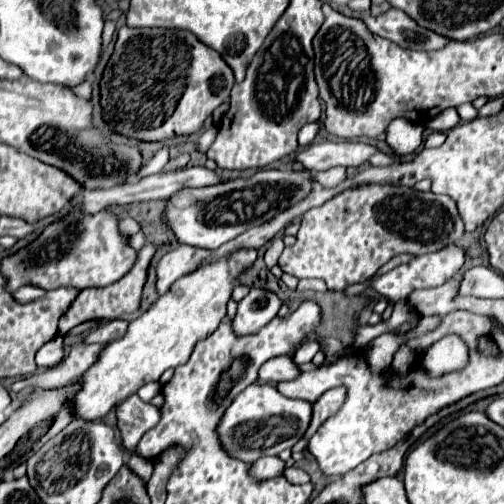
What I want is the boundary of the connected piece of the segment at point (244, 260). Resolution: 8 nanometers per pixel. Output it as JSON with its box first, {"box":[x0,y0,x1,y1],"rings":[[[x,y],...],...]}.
{"box":[72,249,256,421],"rings":[[[246,249],[178,279],[166,295],[160,295],[146,313],[130,323],[128,333],[122,339],[106,343],[94,365],[82,373],[78,379],[82,389],[72,399],[72,415],[86,421],[102,419],[142,385],[158,381],[166,369],[184,365],[192,355],[194,345],[216,331],[226,315],[226,301],[234,287],[232,281],[254,261],[256,249]]]}

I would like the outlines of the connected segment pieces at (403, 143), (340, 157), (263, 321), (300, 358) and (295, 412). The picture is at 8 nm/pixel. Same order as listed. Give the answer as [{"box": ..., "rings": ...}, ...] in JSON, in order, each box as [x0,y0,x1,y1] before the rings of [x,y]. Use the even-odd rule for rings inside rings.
[{"box":[386,117,424,155],"rings":[[[398,117],[388,125],[386,141],[398,155],[406,155],[418,149],[418,145],[422,143],[422,131],[424,131],[422,125],[416,125],[404,117]]]},{"box":[296,141,378,171],"rings":[[[322,141],[300,149],[296,153],[296,161],[300,161],[306,169],[326,171],[336,165],[360,167],[376,153],[378,147],[360,141]]]},{"box":[232,289,282,337],"rings":[[[250,289],[250,293],[238,303],[238,311],[232,321],[234,333],[238,337],[258,333],[264,325],[268,325],[276,317],[280,305],[282,301],[274,291]]]},{"box":[294,341,320,365],"rings":[[[310,341],[310,343],[302,345],[302,347],[296,351],[296,355],[294,355],[294,361],[296,361],[298,365],[302,365],[302,363],[308,363],[308,361],[312,361],[312,357],[314,357],[318,351],[320,351],[320,345],[318,345],[318,343],[314,343],[314,341]]]},{"box":[216,383,312,463],"rings":[[[254,383],[246,387],[224,411],[216,433],[220,437],[222,449],[230,457],[252,463],[260,457],[278,455],[284,449],[292,449],[294,443],[298,443],[304,437],[310,421],[312,421],[310,401],[288,399],[268,383]],[[280,441],[286,441],[286,445],[278,445]]]}]

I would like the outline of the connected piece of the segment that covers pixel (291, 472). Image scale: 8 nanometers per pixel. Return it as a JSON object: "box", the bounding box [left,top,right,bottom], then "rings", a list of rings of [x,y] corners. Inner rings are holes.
{"box":[284,465,310,483],"rings":[[[296,465],[286,467],[286,469],[284,469],[284,477],[286,477],[288,481],[292,481],[292,483],[308,483],[308,481],[310,481],[310,475],[308,475],[304,469],[296,467]]]}

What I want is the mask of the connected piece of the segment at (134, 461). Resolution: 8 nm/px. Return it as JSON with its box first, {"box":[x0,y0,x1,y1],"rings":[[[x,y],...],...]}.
{"box":[128,455,152,481],"rings":[[[132,455],[128,459],[128,463],[132,465],[132,469],[136,469],[136,473],[140,473],[144,477],[144,481],[148,481],[148,477],[152,475],[152,461],[150,459],[144,459],[140,455]]]}

